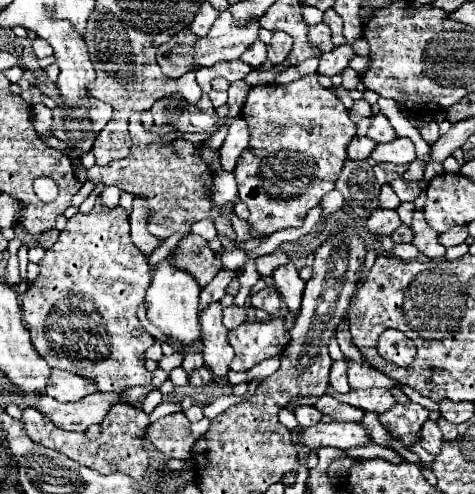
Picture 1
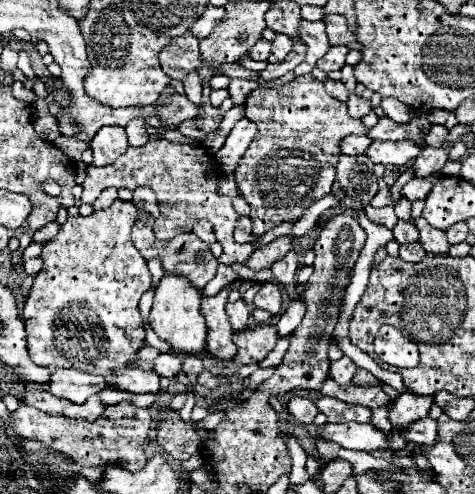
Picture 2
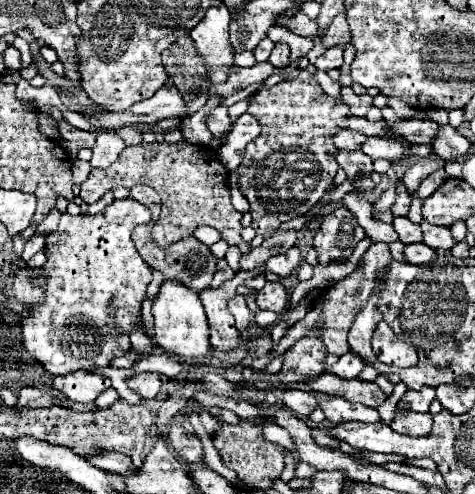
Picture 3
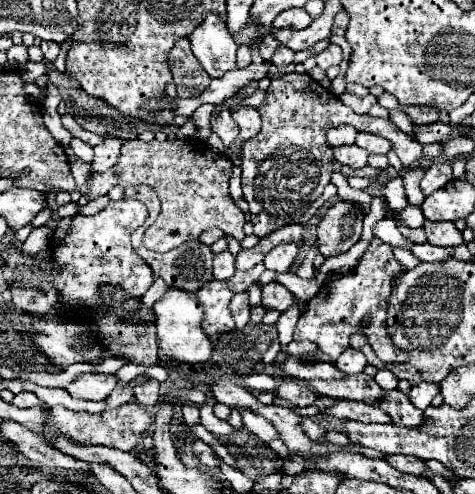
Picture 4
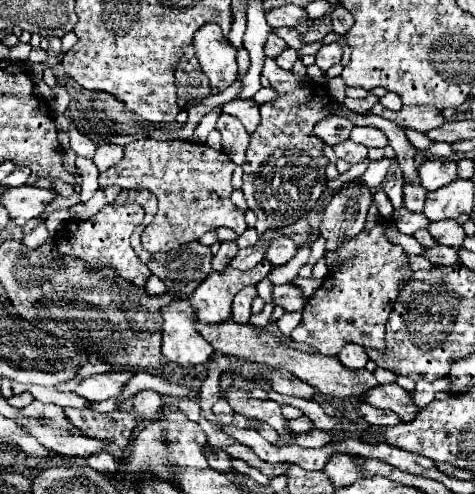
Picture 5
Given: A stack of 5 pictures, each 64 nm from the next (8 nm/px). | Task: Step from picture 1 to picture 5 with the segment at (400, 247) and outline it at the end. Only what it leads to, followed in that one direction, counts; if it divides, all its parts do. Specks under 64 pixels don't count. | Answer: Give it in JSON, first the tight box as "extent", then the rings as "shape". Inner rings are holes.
{"extent":[424,246,458,264],"shape":[[[436,246],[436,248],[424,248],[424,258],[428,258],[432,264],[454,264],[458,262],[458,252],[448,246]]]}

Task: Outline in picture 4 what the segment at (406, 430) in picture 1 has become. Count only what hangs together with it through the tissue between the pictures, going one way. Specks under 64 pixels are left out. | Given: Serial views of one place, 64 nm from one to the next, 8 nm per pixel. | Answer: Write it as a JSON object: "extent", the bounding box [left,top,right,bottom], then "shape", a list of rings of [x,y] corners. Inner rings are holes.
{"extent":[408,384,440,410],"shape":[[[418,384],[418,386],[412,386],[412,390],[408,392],[408,400],[412,400],[416,408],[426,410],[438,392],[440,392],[438,384]]]}

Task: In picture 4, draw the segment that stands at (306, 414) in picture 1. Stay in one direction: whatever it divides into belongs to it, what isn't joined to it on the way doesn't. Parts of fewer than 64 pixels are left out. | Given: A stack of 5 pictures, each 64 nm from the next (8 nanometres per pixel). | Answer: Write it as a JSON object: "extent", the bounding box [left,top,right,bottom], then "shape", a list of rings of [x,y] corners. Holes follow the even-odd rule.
{"extent":[278,378,316,408],"shape":[[[294,378],[280,380],[278,396],[288,400],[294,408],[306,408],[306,406],[312,406],[316,402],[316,394],[312,392],[312,388],[306,382],[294,380]]]}

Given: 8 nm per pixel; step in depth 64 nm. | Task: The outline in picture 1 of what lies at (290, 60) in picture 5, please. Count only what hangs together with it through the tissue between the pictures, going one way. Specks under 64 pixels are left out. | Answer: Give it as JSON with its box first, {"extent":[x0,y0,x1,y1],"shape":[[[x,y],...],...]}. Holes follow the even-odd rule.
{"extent":[268,32,292,64],"shape":[[[274,32],[268,44],[268,60],[272,64],[282,64],[292,50],[292,38],[286,32]]]}

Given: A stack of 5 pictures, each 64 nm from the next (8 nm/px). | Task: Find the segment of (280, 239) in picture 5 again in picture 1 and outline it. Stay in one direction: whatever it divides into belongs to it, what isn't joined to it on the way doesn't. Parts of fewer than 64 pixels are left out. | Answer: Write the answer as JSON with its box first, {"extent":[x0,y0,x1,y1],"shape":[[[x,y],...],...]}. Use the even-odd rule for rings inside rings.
{"extent":[274,262,304,314],"shape":[[[288,262],[286,266],[280,266],[274,272],[274,282],[276,282],[276,290],[280,292],[280,296],[286,302],[286,308],[292,314],[300,312],[300,300],[302,300],[302,292],[304,292],[304,280],[298,276],[298,270],[294,268],[292,262]]]}

